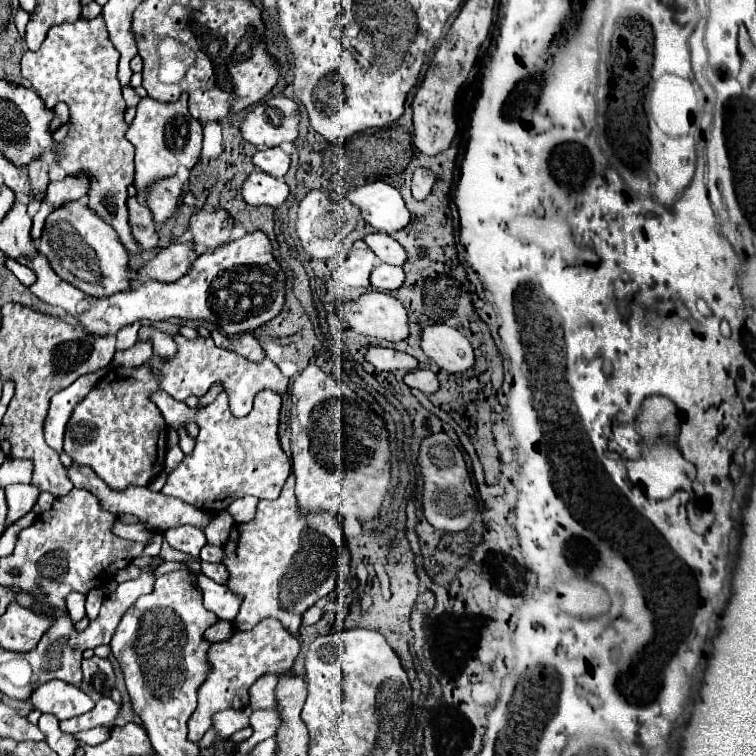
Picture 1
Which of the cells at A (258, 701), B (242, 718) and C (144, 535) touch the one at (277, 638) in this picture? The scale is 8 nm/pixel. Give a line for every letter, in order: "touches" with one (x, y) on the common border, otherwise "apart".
A: touches (261, 677)
B: touches (222, 710)
C: apart

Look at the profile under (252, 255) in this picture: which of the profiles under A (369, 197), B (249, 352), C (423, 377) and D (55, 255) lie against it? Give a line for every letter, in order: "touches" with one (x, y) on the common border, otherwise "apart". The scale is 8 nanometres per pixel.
A: apart
B: touches (232, 335)
C: apart
D: touches (75, 286)

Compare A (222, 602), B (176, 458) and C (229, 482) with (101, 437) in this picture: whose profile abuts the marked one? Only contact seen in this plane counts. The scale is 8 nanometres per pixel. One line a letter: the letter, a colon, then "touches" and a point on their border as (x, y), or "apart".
A: apart
B: touches (164, 459)
C: touches (158, 408)

